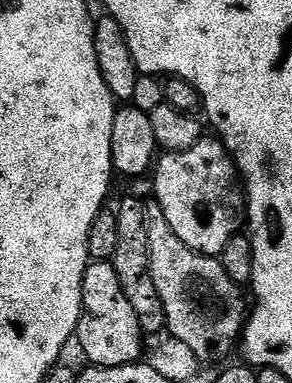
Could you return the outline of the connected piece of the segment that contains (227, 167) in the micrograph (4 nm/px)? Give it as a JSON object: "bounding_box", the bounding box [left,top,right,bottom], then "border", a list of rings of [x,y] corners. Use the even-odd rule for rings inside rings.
{"bounding_box":[152,136,247,256],"border":[[[205,136],[186,150],[162,153],[152,178],[155,200],[163,208],[163,216],[167,216],[175,236],[195,252],[220,256],[227,248],[227,240],[242,233],[247,199],[232,154],[224,141],[213,138]]]}

